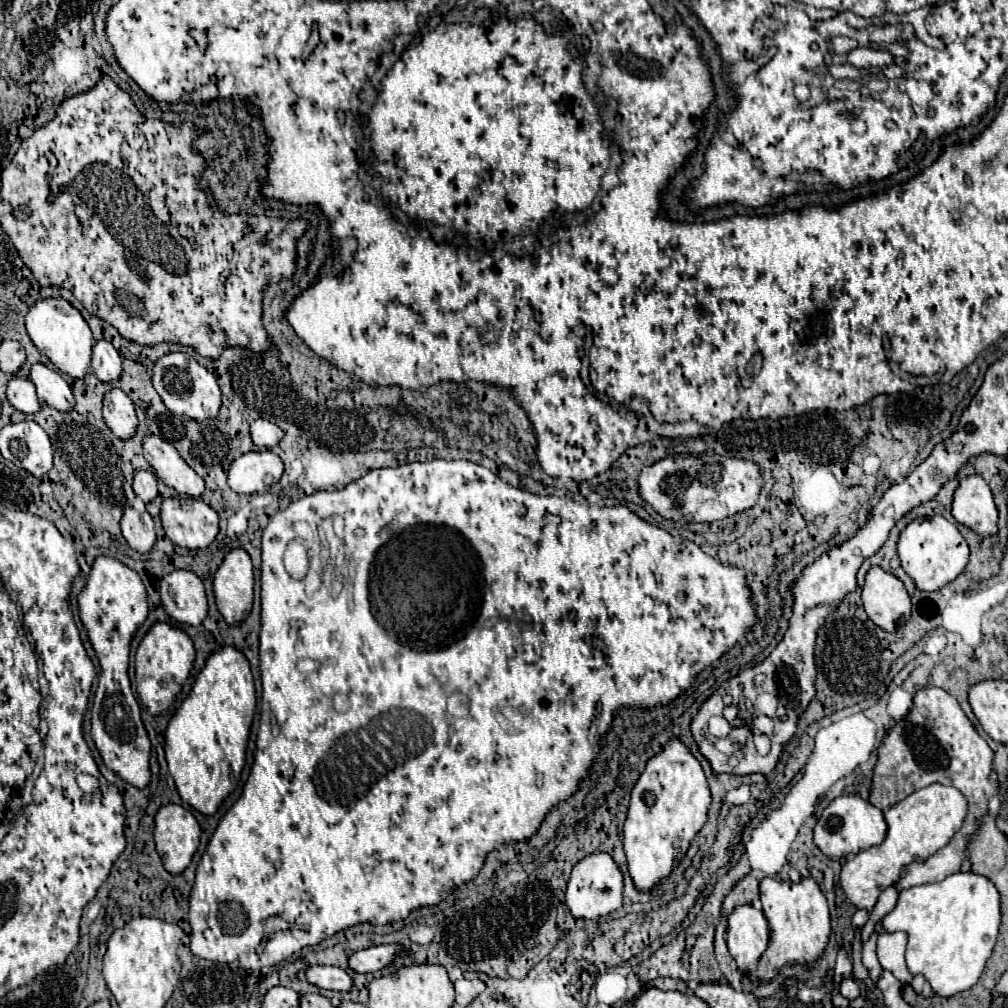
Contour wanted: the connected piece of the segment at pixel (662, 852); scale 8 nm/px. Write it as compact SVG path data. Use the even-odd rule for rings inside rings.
M680 738L668 740L662 750L646 762L644 772L638 776L624 822L628 870L638 890L646 892L654 888L660 878L670 874L670 870L686 854L696 832L704 826L708 808L710 788L700 762Z

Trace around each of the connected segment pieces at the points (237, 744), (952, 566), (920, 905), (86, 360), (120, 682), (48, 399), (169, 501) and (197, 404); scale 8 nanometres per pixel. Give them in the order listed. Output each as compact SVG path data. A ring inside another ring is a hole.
M220 646L208 656L200 674L194 678L190 694L182 700L182 704L170 718L164 736L168 770L176 782L180 798L198 812L214 814L222 804L222 800L236 788L240 780L240 772L244 768L246 744L248 744L254 710L256 710L256 688L248 658L234 646Z
M944 516L932 518L914 518L898 538L898 558L902 562L904 572L914 580L916 588L932 592L940 590L944 584L952 582L968 562L968 544L958 532L954 524L950 524Z
M958 872L942 882L902 890L896 908L882 920L886 932L908 932L908 970L912 974L924 974L932 990L940 996L954 996L978 982L992 954L998 926L998 890L986 876L974 872Z
M38 298L38 302L34 302L34 306L30 306L30 310L26 312L26 330L28 336L32 338L34 346L50 358L50 362L62 370L64 374L72 376L72 378L84 378L86 370L90 366L90 352L94 346L94 338L92 332L86 324L86 320L82 318L82 314L64 298Z
M96 556L86 586L78 594L80 620L88 632L92 648L100 660L100 678L92 704L92 730L90 736L106 762L122 780L136 788L144 788L150 782L150 740L140 720L140 706L132 694L128 678L128 654L130 640L136 628L148 616L146 590L140 576L110 556Z
M36 362L36 364L32 364L30 380L34 382L36 394L40 396L40 400L44 400L48 406L52 406L60 412L72 410L72 406L74 406L72 390L56 370L44 366L42 362Z
M164 498L160 518L166 536L182 548L206 548L218 534L218 514L202 498Z
M170 352L158 358L152 368L152 384L160 394L166 408L176 416L186 416L192 420L208 420L218 414L220 408L220 388L212 372L208 372L202 364L198 364L190 354Z

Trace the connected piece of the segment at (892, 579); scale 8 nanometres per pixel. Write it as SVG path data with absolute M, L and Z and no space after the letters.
M872 566L866 574L862 586L862 604L868 618L888 632L900 624L902 616L904 620L910 618L910 596L902 580L880 566Z

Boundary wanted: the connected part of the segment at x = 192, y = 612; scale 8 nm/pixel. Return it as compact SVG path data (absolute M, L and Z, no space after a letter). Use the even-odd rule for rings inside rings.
M174 570L160 580L160 598L176 622L200 626L208 614L202 580L190 570Z

